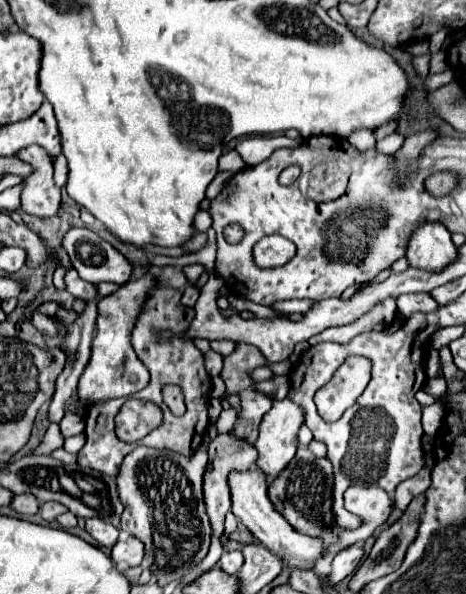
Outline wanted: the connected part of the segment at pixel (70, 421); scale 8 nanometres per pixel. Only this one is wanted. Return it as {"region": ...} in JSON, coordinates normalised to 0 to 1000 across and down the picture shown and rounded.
{"region":[[[144,692],[139,702],[131,705],[127,719],[131,719],[131,726],[135,726],[139,736],[152,736],[152,732],[170,732],[170,729],[178,729],[178,722],[182,722],[182,709],[178,709],[178,702],[170,702],[170,699]]]}

